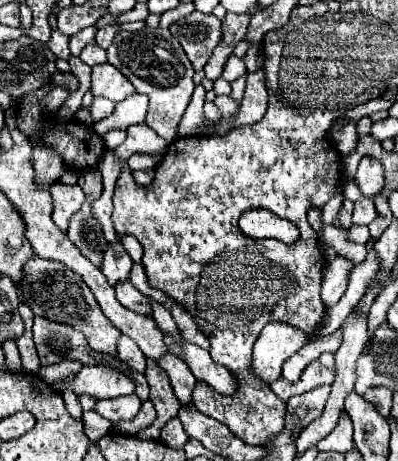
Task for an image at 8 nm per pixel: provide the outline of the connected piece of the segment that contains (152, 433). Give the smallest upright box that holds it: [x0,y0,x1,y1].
[137,358,181,440]

